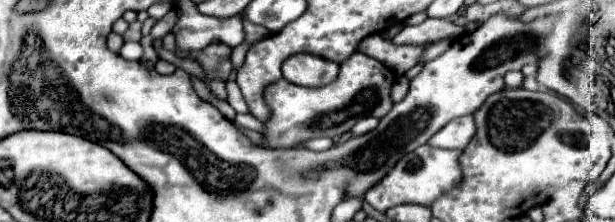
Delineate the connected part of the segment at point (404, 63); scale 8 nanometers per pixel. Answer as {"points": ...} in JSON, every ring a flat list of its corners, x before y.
{"points":[[374,33,368,39,362,39,358,51,378,59,380,63,388,65,391,70,394,70,398,77,405,75,408,69,412,69,418,63,418,57,422,55,424,47,398,47,392,41,386,41,382,35]]}

